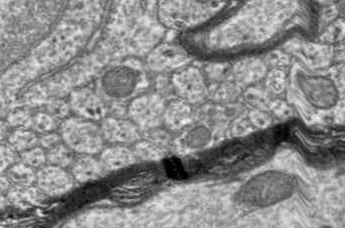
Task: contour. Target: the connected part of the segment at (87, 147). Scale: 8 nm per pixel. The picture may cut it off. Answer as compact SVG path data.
M73 114L61 120L57 131L62 142L77 155L98 156L106 146L99 123Z

